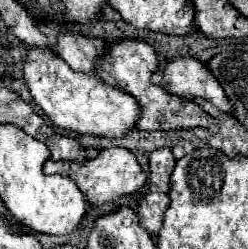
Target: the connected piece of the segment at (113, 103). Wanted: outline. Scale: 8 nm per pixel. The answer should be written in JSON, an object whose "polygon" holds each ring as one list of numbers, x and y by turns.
{"polygon":[[28,51,24,63,24,81,38,109,42,109,56,127,76,135,98,135,108,139,126,137,136,129,136,123,142,113,140,103,136,103,132,95,102,83,96,75,72,71,52,51]]}

